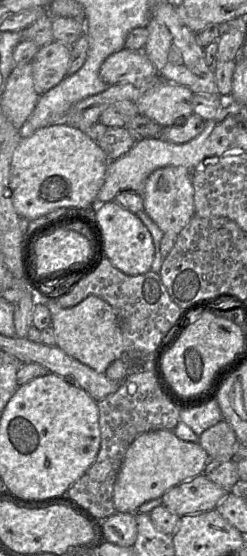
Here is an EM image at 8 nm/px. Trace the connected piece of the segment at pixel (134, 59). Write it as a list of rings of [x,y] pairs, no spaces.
[[[123,48],[109,55],[100,67],[99,75],[110,86],[118,83],[130,83],[137,87],[151,87],[157,81],[163,80],[158,79],[156,68],[142,50],[131,50],[128,48]]]

